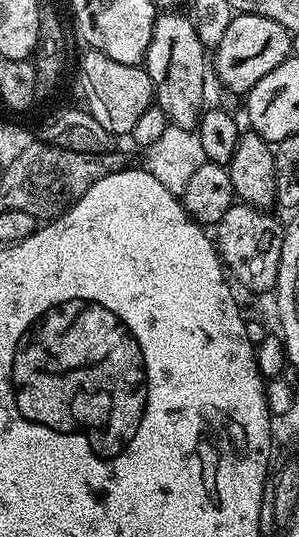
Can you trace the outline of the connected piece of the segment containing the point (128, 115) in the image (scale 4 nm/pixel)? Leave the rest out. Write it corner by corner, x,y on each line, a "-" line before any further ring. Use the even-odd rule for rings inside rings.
88,49
86,53
79,62
79,74
83,77
83,94
87,97
85,110
112,136
130,135
133,124
141,120
141,116
155,100
155,89
153,80
149,80
149,72
142,65
121,64
121,60
113,60
100,50

